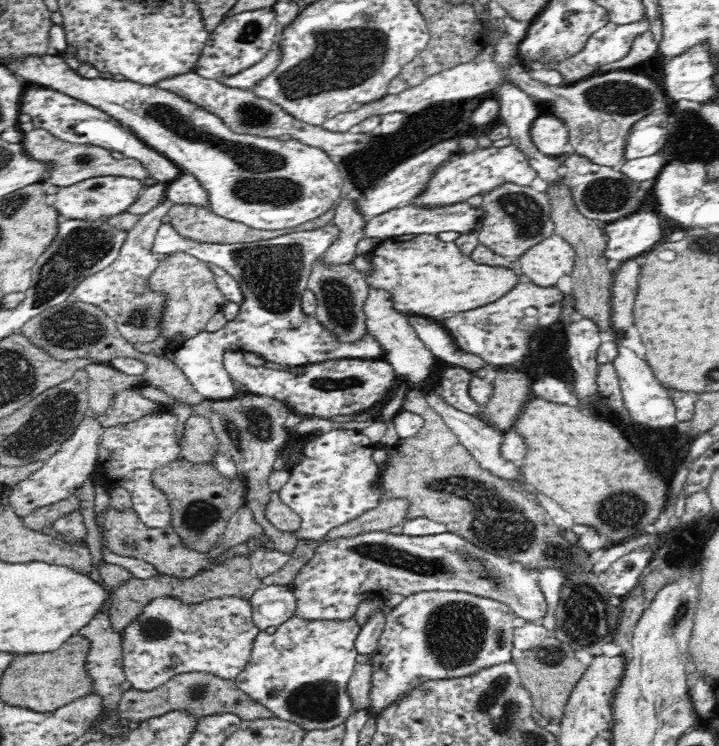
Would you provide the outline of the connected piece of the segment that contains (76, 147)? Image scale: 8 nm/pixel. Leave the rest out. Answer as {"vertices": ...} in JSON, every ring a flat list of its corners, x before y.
{"vertices":[[35,128,29,132,23,133,23,148,25,152,35,160,45,162,49,166,49,176,44,180,58,187,68,187,88,178,120,176,127,178,136,178,140,181,151,178,143,162,134,158,124,158,116,160,112,158,110,151,87,144,74,144,56,139,48,131]]}

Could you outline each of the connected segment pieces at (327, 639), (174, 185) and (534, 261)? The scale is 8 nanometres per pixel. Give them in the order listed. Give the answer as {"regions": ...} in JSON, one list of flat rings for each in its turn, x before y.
{"regions":[[[294,615,274,634,259,632,248,664,238,674,237,681,240,681,244,693,262,703,280,720,294,722,306,730,328,730,338,724,345,724,354,711,347,686,357,664,359,653,355,641,360,630,354,617,348,621,304,621]],[[182,172,175,182,168,183,166,186,166,196,174,205,188,204,206,209,211,208,206,189,194,176]],[[553,233,532,246,516,262,517,271,531,278,534,285,547,288,556,286,560,278,573,270,575,250,560,234]]]}

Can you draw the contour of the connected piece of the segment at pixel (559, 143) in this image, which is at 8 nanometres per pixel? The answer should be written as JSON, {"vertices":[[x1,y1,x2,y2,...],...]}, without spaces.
{"vertices":[[547,110,531,125,530,136,536,148,546,157,562,160,564,146,569,142,568,129,563,121]]}

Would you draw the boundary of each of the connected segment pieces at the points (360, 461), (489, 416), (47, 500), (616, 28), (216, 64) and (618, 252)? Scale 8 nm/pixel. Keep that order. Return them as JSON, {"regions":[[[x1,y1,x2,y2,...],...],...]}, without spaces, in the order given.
{"regions":[[[349,429,329,430,304,445,301,462,289,471,289,480,278,492,281,501,300,515,301,526,295,531,299,539,321,540,332,528,358,518,382,502,376,481,382,465,372,459,379,446,364,433]],[[511,366,494,370,490,377,492,398,482,406,486,423,502,433,516,425,524,405,532,398,530,376,518,370]],[[89,414,82,423,74,428,72,436,62,442,58,452,54,452,48,460,43,462,42,467,28,476,26,480,10,487,10,506,21,519,28,516,30,512,34,512,36,508,47,508,55,502,68,498,82,486,82,482,93,473,97,462,100,438,98,430,101,428,103,427,99,418]],[[642,17,638,22,621,25,609,21,604,28,596,30,596,32,588,38,586,46,584,46,578,54,570,56,570,58,566,58,566,60,562,60,562,62,548,64,548,66,544,66,543,68,556,69,556,71,560,72,560,74,566,78,566,81,564,81,562,86,570,86,575,82,578,82,578,80,590,77,592,72,596,72,600,66,610,64,610,62,616,62,616,60,620,60,620,58,627,56,628,52,630,52,630,48,632,48,634,38,636,38,638,34,648,31,648,28,650,28,650,23,648,23,648,19,646,17]],[[272,6,228,16,216,27,216,30,209,33,206,46,194,71,202,78,212,80,230,78,232,74,238,74,258,64,275,46,279,32,277,14]],[[648,208,603,225,602,229,607,238,604,255,614,267,630,259,641,259,662,242,662,220]]]}

